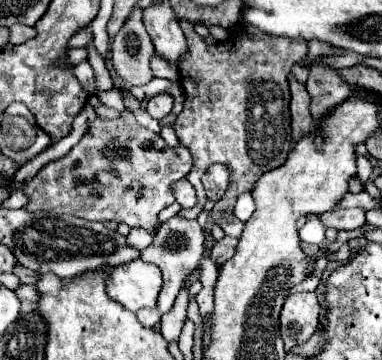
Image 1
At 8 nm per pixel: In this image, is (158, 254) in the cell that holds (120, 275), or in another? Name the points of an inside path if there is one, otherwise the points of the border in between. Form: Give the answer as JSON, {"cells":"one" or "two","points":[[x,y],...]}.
{"cells":"two","points":[[140,257],[144,262],[155,264],[161,270],[163,286],[160,295],[157,299],[157,307]]}

